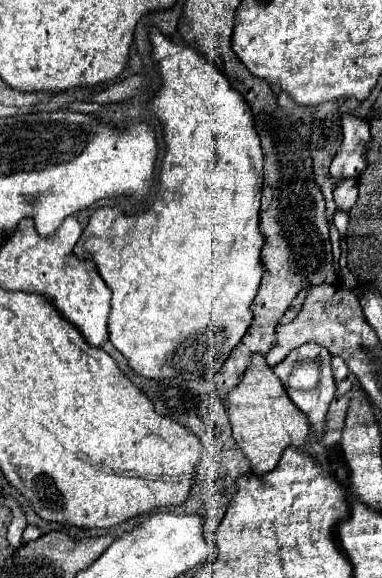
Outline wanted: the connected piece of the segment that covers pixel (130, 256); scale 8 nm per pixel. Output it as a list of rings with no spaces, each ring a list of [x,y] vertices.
[[[158,27],[148,29],[148,39],[152,45],[154,69],[162,81],[158,93],[148,103],[148,111],[162,123],[162,133],[164,133],[164,143],[166,143],[166,151],[164,151],[162,165],[160,165],[160,179],[158,179],[160,183],[156,187],[158,193],[154,195],[154,201],[138,215],[124,213],[124,211],[120,211],[118,205],[106,205],[106,207],[94,209],[88,219],[88,225],[84,227],[84,231],[76,243],[74,253],[80,259],[92,259],[96,263],[98,273],[102,275],[106,285],[112,289],[108,335],[110,335],[112,345],[128,359],[130,367],[136,373],[140,373],[144,377],[154,377],[154,379],[172,379],[172,377],[178,377],[178,379],[206,377],[206,379],[210,379],[224,365],[230,351],[238,345],[238,341],[250,327],[250,321],[252,321],[250,305],[256,297],[256,291],[260,287],[260,279],[264,273],[264,265],[262,265],[262,257],[260,257],[264,237],[262,237],[262,231],[258,229],[258,213],[260,213],[262,181],[264,181],[264,153],[260,149],[260,139],[254,129],[250,107],[246,105],[246,101],[242,101],[240,93],[232,89],[232,85],[226,81],[226,77],[214,65],[210,65],[208,59],[202,57],[202,53],[198,53],[196,47],[192,47],[184,41],[178,41],[178,43],[172,41]]]

